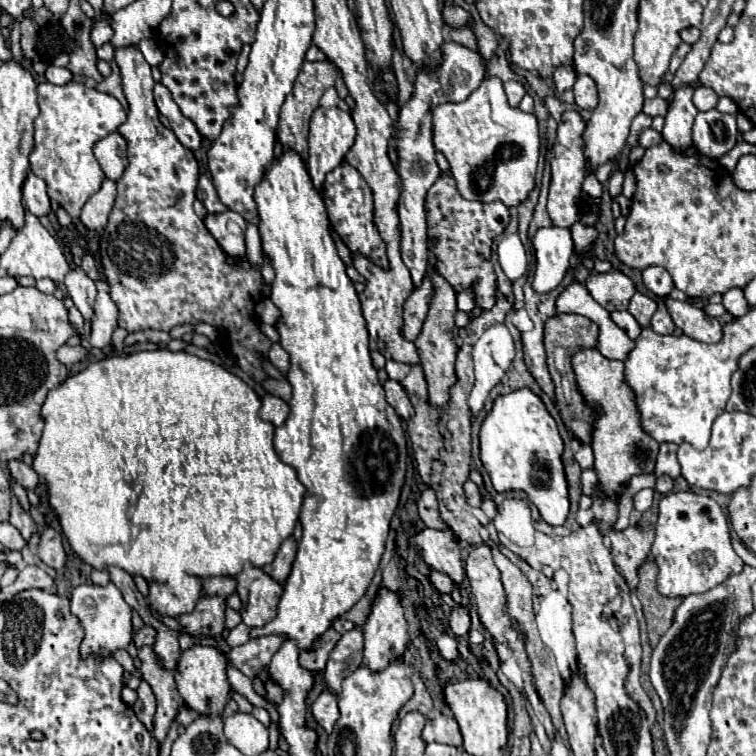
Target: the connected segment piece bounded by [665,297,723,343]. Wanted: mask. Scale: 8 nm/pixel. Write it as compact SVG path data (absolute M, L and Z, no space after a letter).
M665 297L665 307L685 335L703 343L717 343L721 339L721 323L715 317L709 317L703 309L697 309L687 301L675 301L671 297Z

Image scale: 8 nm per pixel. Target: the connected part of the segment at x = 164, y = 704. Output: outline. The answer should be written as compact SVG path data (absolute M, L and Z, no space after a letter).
M141 647L139 649L139 659L141 659L141 673L143 679L151 685L151 689L155 691L157 697L157 713L155 713L155 729L153 729L153 737L159 743L159 747L163 745L171 723L175 721L179 707L181 707L181 699L177 695L175 689L175 679L173 673L167 669L161 669L155 661L153 655L153 647Z

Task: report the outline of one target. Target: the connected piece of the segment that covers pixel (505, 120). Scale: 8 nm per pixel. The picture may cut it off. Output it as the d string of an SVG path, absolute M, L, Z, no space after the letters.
M485 77L463 103L443 103L433 109L433 145L447 157L457 189L465 199L483 203L499 199L507 207L515 207L535 185L537 119L507 105L503 83L497 77Z

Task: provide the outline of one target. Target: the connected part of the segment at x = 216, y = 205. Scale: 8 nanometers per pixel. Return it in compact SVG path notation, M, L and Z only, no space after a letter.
M201 175L199 177L199 185L197 185L197 199L203 201L203 205L207 207L209 213L221 213L225 211L227 207L219 201L217 197L217 191L215 191L215 185L213 181L207 177L207 175Z

